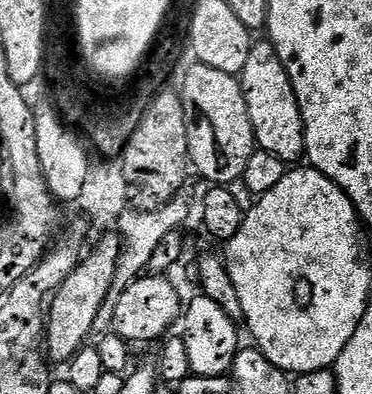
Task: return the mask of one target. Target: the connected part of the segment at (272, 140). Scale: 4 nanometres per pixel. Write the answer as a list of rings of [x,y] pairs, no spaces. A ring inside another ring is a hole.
[[[255,40],[251,44],[248,63],[244,63],[240,80],[244,99],[248,103],[248,115],[252,119],[257,148],[276,155],[282,161],[294,163],[297,157],[301,158],[306,152],[304,123],[300,107],[296,103],[294,88],[288,79],[288,71],[284,71],[284,63],[280,63],[280,55],[276,55],[269,40]]]

